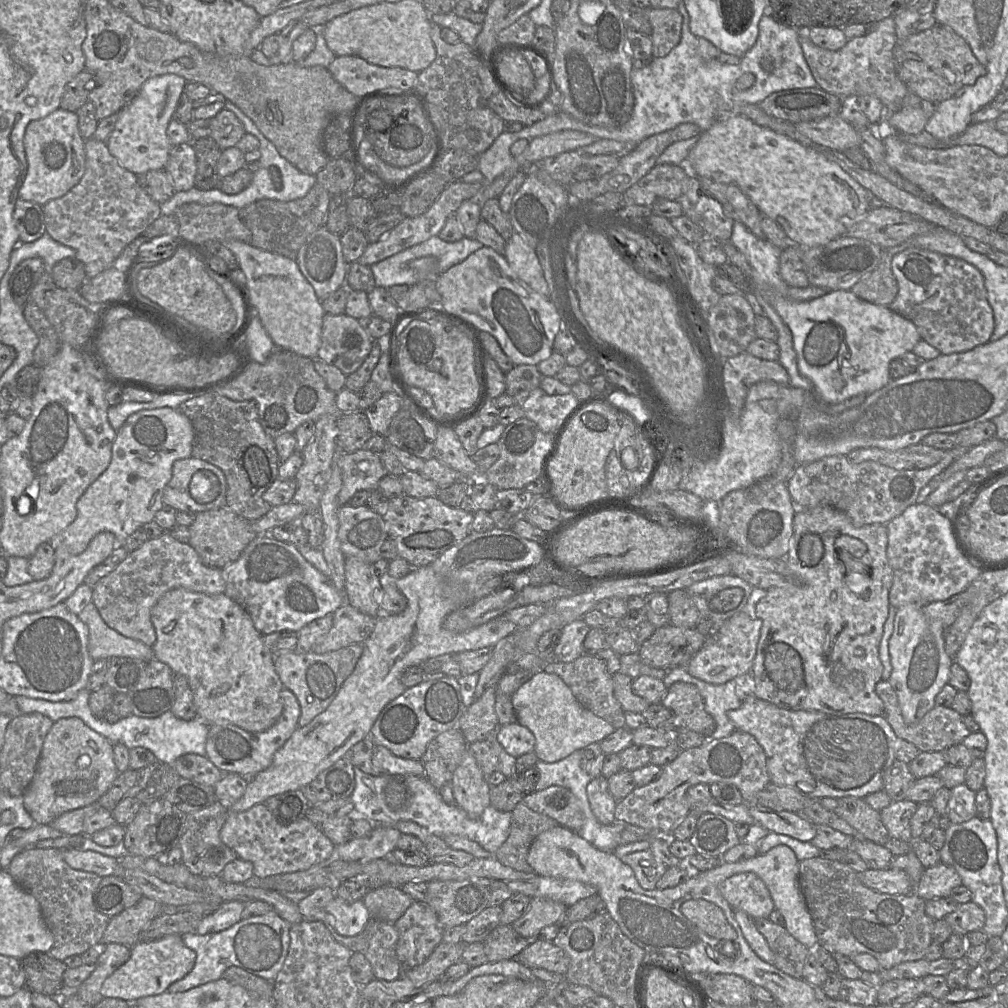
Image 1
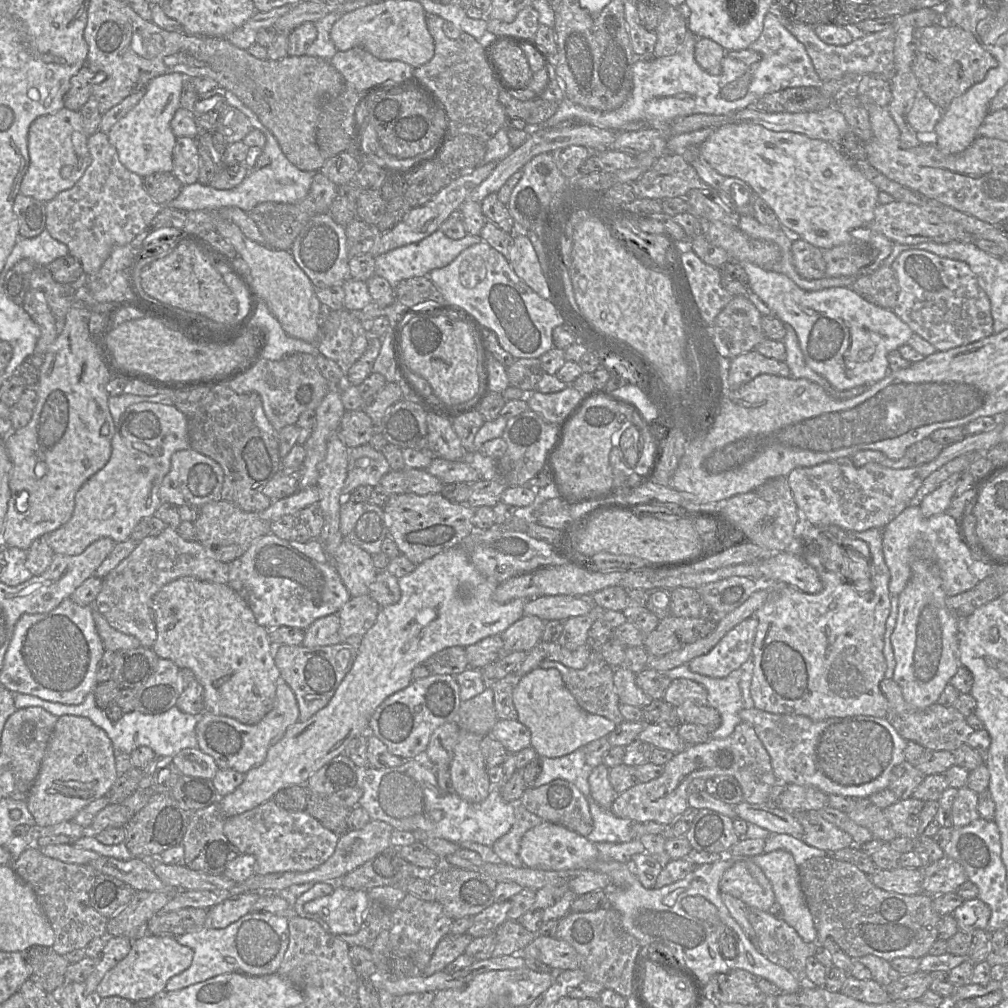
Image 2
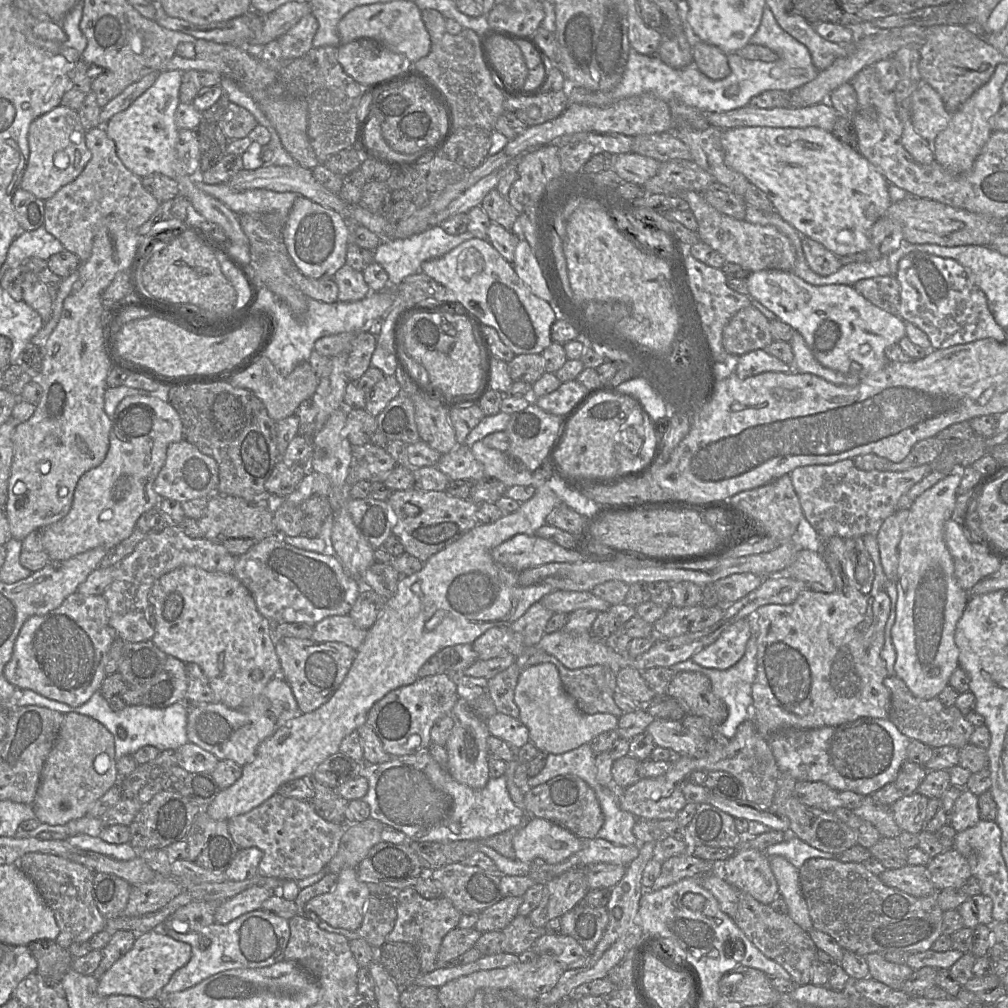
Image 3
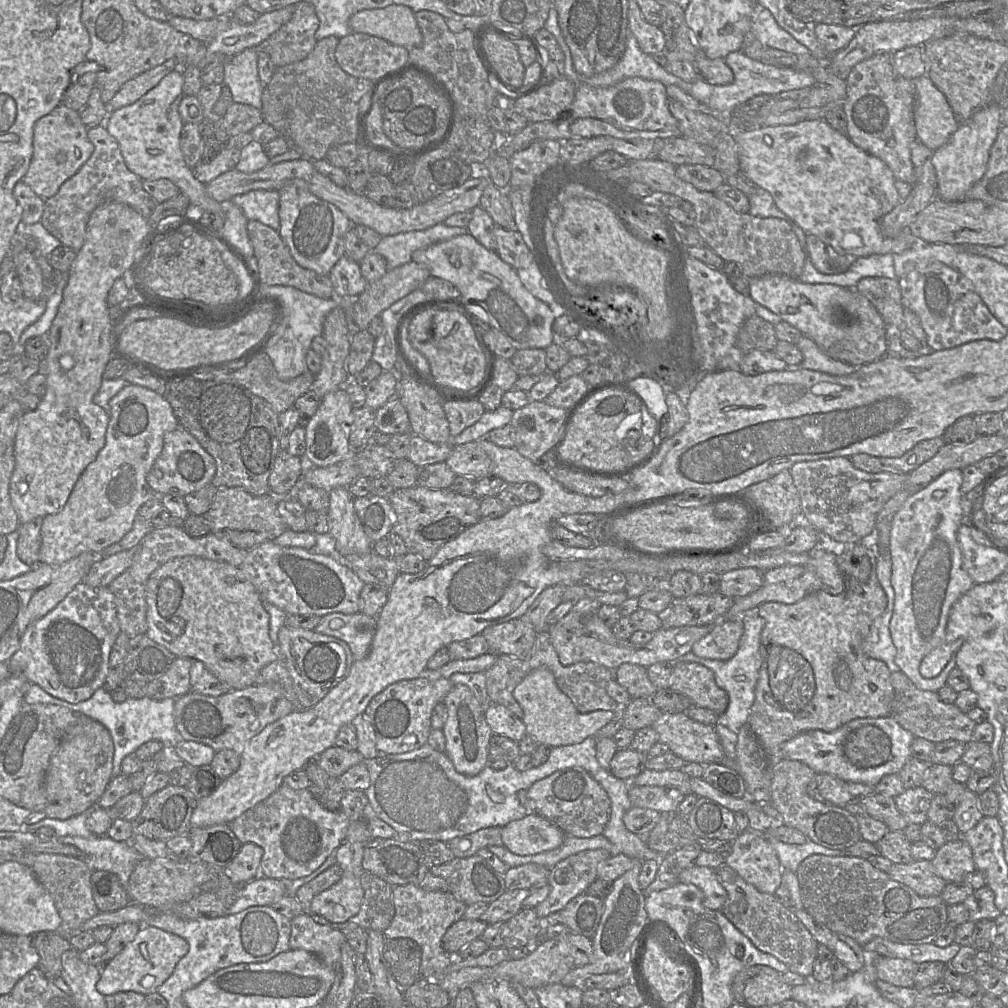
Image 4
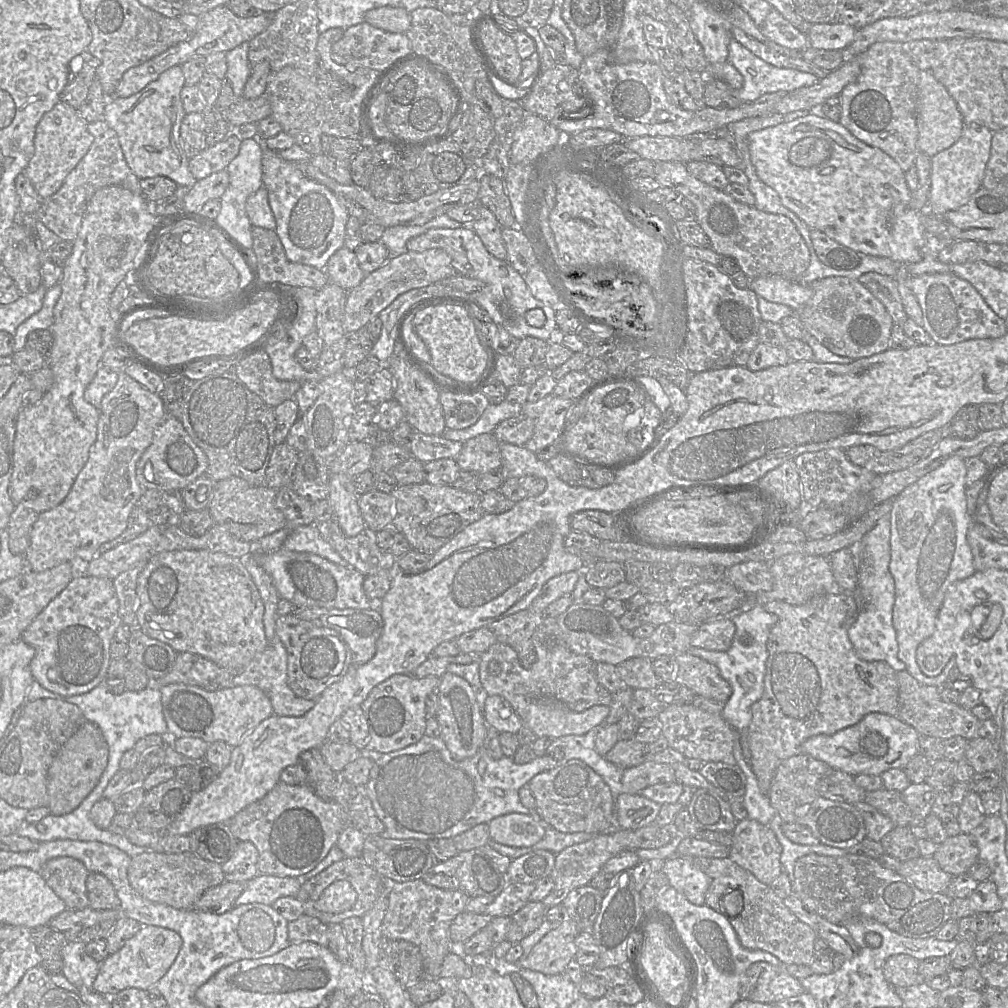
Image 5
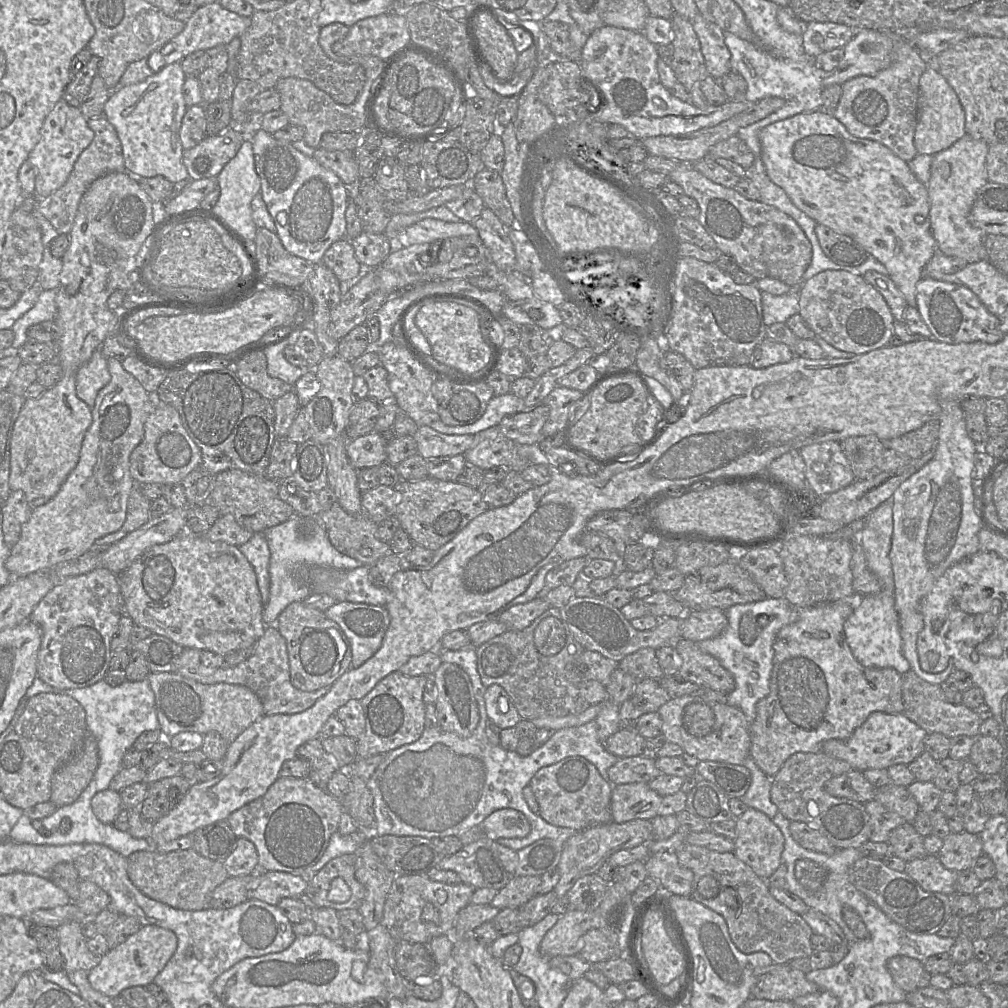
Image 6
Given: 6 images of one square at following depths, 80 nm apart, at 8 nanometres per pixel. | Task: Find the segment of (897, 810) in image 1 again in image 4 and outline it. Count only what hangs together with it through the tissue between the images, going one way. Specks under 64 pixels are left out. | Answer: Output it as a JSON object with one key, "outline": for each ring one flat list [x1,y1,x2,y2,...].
{"outline":[[918,786,905,789,894,797,894,800,897,809,908,823,922,825,928,819,927,813,932,797,932,793]]}

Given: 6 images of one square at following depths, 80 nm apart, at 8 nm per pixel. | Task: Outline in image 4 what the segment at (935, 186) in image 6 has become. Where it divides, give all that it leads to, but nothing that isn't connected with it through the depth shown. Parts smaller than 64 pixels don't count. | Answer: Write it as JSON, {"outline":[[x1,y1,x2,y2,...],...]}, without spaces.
{"outline":[[992,102,976,111,964,123,959,123,950,139,933,152,932,164,937,179,937,197,948,202,964,199,967,191,984,175,989,160,991,146,1001,127,1003,105]]}

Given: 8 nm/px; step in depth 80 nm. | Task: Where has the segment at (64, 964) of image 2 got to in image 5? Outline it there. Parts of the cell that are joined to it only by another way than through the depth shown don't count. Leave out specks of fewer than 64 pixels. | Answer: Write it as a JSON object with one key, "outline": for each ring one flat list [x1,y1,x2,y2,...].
{"outline":[[49,925,31,928,29,934,42,958,41,967,49,975,62,973,62,950,69,942,68,937]]}

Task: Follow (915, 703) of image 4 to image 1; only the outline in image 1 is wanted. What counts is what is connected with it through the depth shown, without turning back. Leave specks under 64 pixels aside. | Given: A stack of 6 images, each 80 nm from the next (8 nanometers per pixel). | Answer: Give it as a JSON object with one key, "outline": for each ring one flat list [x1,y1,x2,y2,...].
{"outline":[[880,680,875,687,875,692,884,704,884,714,896,736,903,741,915,745,920,752,941,752,949,747,960,744,971,734,967,729,963,717,950,707,934,706,923,718,915,724,907,724,901,714,897,695,887,680]]}

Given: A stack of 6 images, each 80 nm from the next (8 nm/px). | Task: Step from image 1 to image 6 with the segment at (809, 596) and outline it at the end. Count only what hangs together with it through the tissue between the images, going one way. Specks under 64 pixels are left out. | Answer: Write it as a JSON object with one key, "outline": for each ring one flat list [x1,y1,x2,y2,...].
{"outline":[[843,599,833,602,817,604,810,607,796,608,796,620,784,627,777,633,774,643,774,658,773,668,770,678,770,692,761,699,756,705,756,717,750,725,751,746,750,757,754,760,756,765,770,778,776,775,783,763,791,755,798,752,817,753,821,752,822,745,828,740,846,740,848,739,856,728,861,726,868,718,868,716,875,711,880,711,888,714,899,714,903,712,903,698,902,698,902,679,901,674,893,668,867,668,862,666,853,656,851,649,846,641,844,634,844,622,850,616,855,605,854,599]]}

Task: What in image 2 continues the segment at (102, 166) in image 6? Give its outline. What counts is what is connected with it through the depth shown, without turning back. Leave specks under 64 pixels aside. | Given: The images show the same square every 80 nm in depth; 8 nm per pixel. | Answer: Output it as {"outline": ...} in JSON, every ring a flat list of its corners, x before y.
{"outline":[[97,131,88,136,87,146,91,163,82,177,70,189,58,193,45,203,45,229,56,240,64,243,69,254,81,263,85,277,94,277,115,247,129,244,144,231,162,206,146,191,143,178,129,171,118,158,115,147,109,142,107,133]]}

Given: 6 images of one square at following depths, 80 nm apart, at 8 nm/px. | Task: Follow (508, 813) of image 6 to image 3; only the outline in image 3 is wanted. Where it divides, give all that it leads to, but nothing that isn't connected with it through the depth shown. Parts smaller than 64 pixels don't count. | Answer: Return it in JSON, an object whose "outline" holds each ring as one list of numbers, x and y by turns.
{"outline":[[530,817,513,838,516,859,558,864,581,850,583,841,569,830,542,818]]}

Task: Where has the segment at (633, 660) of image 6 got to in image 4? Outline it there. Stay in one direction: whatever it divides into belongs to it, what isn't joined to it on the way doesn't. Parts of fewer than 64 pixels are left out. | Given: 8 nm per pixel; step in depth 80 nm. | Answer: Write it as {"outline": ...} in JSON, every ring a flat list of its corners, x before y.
{"outline":[[624,663,614,671,614,677,631,698,651,699,658,690,649,680,647,668,640,665]]}

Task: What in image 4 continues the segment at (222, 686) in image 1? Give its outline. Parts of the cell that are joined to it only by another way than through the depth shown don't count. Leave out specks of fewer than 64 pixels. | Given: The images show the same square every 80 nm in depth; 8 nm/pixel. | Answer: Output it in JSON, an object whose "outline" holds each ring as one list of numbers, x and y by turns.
{"outline":[[184,556,169,560,150,575,146,584,145,599,147,603,146,618,148,627,146,635,154,642,166,647,176,657,186,657,203,662,213,675,229,686,230,690,239,690,256,685,260,671,266,665,279,658,277,647,269,635,269,615,264,607,264,602,254,585,239,567,198,556]]}

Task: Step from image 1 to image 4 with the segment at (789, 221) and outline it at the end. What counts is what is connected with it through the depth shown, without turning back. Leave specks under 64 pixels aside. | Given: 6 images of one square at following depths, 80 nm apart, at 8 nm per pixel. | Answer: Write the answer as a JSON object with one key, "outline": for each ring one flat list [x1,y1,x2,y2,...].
{"outline":[[824,119,802,121,794,125,777,125,748,128,746,130,736,131,735,134,737,153,740,163,740,171,758,186,767,190,773,197,777,207,787,216,793,219,806,234,812,234,821,239,824,243,830,245,841,255,854,255,856,257,870,256,875,254,899,254,909,249,915,242,915,238,908,227,897,237,885,237,880,229,880,221,887,213,894,209,901,198,895,187,895,177,890,168,879,158,858,148,848,137,834,130]]}

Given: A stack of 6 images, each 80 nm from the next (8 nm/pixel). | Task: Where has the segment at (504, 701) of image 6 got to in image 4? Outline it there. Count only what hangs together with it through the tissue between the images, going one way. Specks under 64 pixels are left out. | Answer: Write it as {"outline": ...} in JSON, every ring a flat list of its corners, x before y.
{"outline":[[500,704,485,706,485,718,493,734,506,736,519,742,527,734,521,718]]}

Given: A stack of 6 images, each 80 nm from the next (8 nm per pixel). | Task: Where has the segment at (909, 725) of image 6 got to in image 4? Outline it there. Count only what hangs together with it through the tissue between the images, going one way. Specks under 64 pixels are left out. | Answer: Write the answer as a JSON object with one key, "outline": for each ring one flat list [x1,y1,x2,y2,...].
{"outline":[[890,715,879,718,857,718,833,732,812,730,801,733,781,747,781,758,800,761,817,774,833,775,845,782,857,782,875,787,886,775,898,774,905,762,912,757,911,745,915,736,902,728]]}

